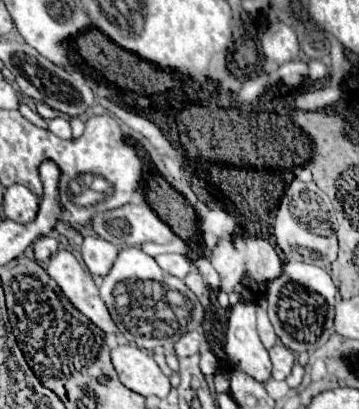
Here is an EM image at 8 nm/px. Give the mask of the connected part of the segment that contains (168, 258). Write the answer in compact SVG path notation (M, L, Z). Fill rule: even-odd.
M159 254L155 260L167 274L173 274L177 278L185 278L191 270L191 262L181 254Z

